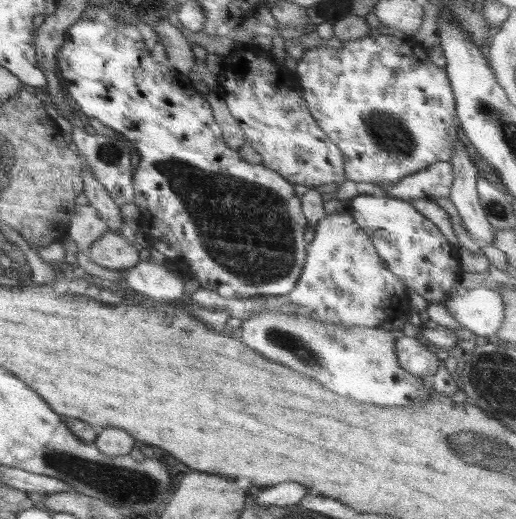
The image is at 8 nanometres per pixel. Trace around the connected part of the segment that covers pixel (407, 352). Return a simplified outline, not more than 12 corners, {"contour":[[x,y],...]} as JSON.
{"contour":[[419,338],[396,339],[398,364],[406,372],[432,376],[445,353]]}

